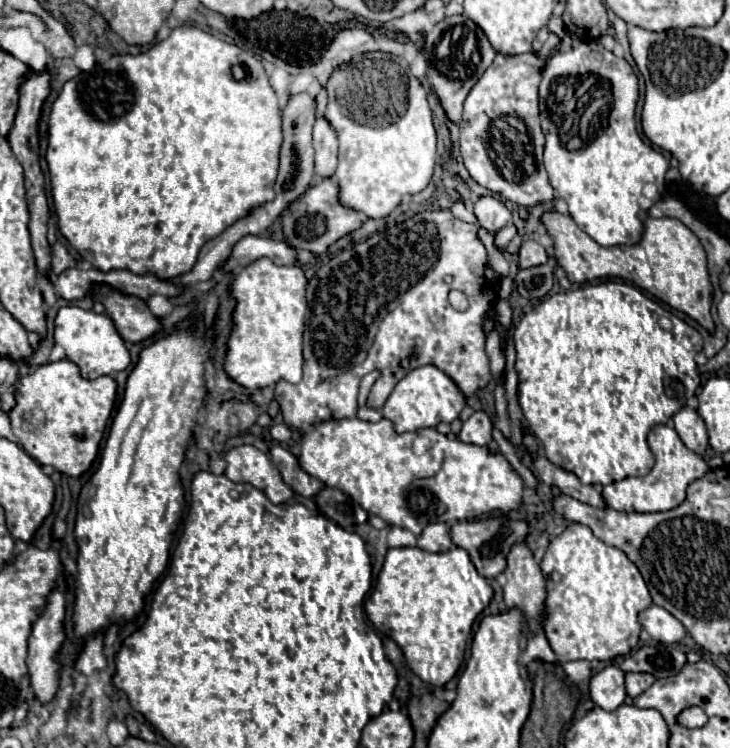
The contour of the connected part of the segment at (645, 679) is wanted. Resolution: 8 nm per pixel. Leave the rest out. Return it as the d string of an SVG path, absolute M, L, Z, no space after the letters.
M626 673L626 693L630 697L642 695L656 679L648 673Z

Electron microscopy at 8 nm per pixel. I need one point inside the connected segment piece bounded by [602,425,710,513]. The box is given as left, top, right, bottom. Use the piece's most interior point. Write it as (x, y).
(664, 488)

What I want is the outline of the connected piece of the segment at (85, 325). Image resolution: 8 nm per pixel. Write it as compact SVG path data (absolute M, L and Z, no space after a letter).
M62 307L58 311L54 325L54 341L66 349L68 359L80 367L84 379L114 375L130 365L130 353L124 345L124 339L118 335L108 315L98 315L94 311L84 311L80 307Z

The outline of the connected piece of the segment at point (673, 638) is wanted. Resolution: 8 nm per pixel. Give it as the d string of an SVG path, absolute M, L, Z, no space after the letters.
M650 605L648 609L644 609L640 613L640 623L654 641L664 645L678 643L686 635L684 625L674 615L670 615L664 607L658 605Z

